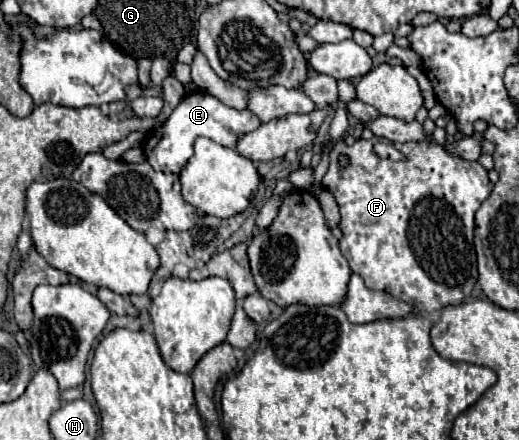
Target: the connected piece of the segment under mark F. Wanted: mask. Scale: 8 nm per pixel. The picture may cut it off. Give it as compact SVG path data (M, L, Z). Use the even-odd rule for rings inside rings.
M376 136L370 140L360 138L354 146L346 146L344 140L334 142L330 166L322 180L322 186L334 194L340 206L340 228L344 232L340 250L348 258L350 270L360 274L366 286L386 290L422 312L436 312L442 306L464 302L478 278L474 214L492 192L488 172L478 162L454 158L442 146L428 142L396 142L394 146L404 154L404 160L382 160L372 152L374 142L378 142ZM336 150L346 150L350 156L350 164L344 170L336 168Z

